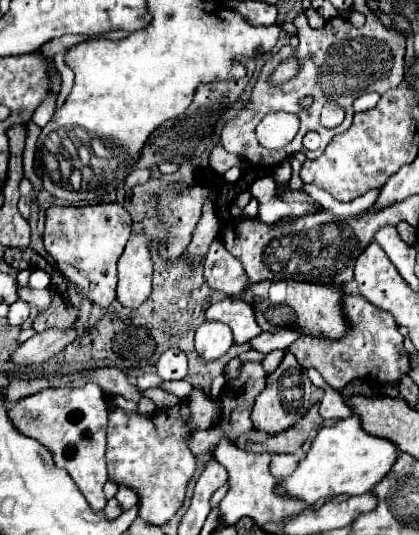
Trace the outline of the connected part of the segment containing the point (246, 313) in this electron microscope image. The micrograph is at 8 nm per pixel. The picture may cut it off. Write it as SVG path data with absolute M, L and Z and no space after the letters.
M226 297L220 303L214 303L206 309L208 321L222 321L232 329L234 343L246 343L262 333L262 329L254 321L254 309L252 305Z

